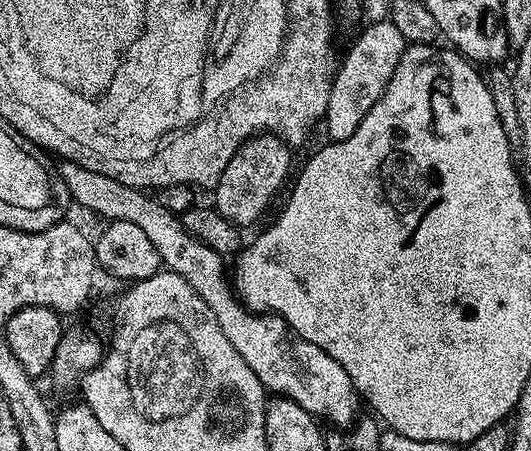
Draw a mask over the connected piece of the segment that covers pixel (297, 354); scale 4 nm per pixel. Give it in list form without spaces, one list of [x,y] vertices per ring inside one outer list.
[[[66,160],[60,161],[58,168],[61,180],[65,180],[65,188],[69,188],[72,203],[76,207],[84,206],[85,209],[100,214],[107,222],[129,220],[129,224],[137,224],[137,228],[142,228],[145,231],[146,238],[156,246],[157,256],[161,256],[163,266],[177,276],[181,276],[187,281],[189,288],[193,288],[193,292],[197,292],[197,296],[201,296],[201,300],[205,300],[209,304],[217,324],[221,324],[221,332],[225,336],[225,340],[229,340],[233,344],[233,348],[237,348],[241,360],[245,360],[245,364],[249,364],[249,368],[253,368],[253,372],[257,376],[257,380],[261,380],[264,390],[272,395],[288,398],[301,404],[301,408],[305,408],[305,412],[309,412],[316,420],[323,420],[323,417],[327,417],[331,421],[332,427],[347,428],[354,423],[360,413],[361,399],[355,386],[349,380],[345,368],[341,368],[341,364],[337,364],[337,360],[333,360],[333,356],[321,352],[321,348],[317,348],[317,344],[309,344],[309,340],[297,336],[297,332],[293,332],[293,328],[289,328],[289,324],[278,314],[252,312],[242,305],[233,289],[228,263],[227,266],[223,263],[226,262],[224,255],[213,252],[213,248],[209,248],[209,244],[205,244],[194,238],[189,232],[185,232],[183,219],[180,215],[173,213],[169,208],[161,208],[158,197],[152,196],[148,191],[141,190],[137,186],[121,184],[121,180],[113,180],[113,176],[101,176],[101,172],[92,172],[89,168],[81,168],[81,164]]]

